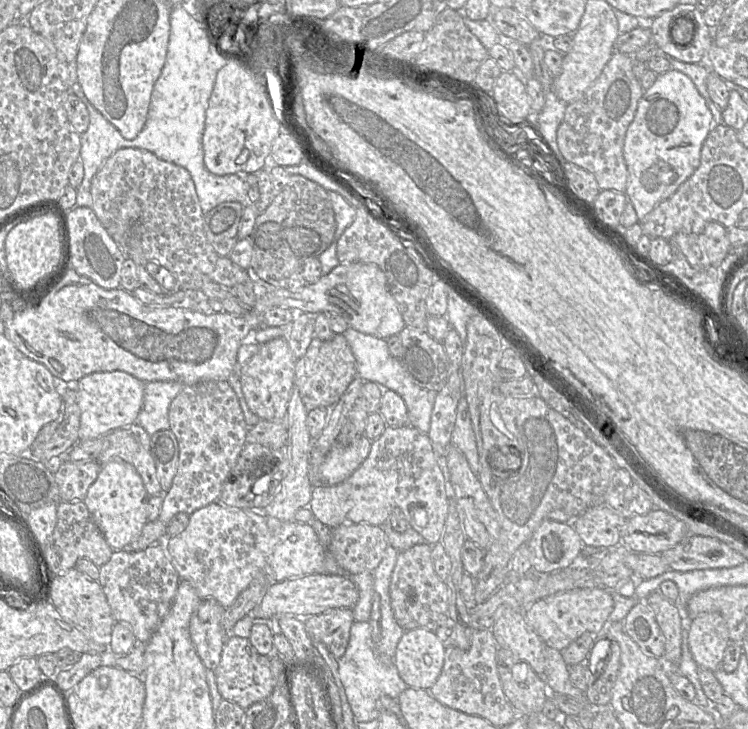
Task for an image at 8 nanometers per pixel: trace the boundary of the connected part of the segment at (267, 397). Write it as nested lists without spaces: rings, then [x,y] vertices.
[[[278,337],[261,344],[258,352],[246,364],[240,366],[240,382],[244,398],[249,409],[260,420],[286,421],[288,402],[295,384],[296,361],[287,339]]]

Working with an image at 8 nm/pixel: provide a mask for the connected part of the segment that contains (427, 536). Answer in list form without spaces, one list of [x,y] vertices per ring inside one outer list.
[[[410,424],[402,427],[386,425],[380,437],[372,441],[367,458],[347,479],[337,485],[321,485],[313,488],[309,508],[315,518],[330,528],[335,528],[344,522],[370,523],[380,526],[388,519],[394,508],[399,508],[410,527],[416,530],[426,543],[434,545],[441,541],[449,510],[440,456],[435,451],[428,434],[421,433]]]

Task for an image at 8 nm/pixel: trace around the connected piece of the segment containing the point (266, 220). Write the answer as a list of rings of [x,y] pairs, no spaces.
[[[291,175],[289,182],[283,188],[283,190],[274,195],[271,204],[267,207],[267,209],[264,212],[262,212],[256,218],[253,230],[250,236],[248,237],[252,245],[252,259],[250,267],[252,268],[253,272],[257,277],[262,279],[269,285],[284,288],[286,286],[287,280],[298,267],[303,267],[304,263],[309,259],[319,257],[319,255],[330,246],[330,244],[334,239],[335,230],[336,230],[335,215],[332,208],[332,204],[328,196],[328,192],[317,183],[310,181],[309,179],[306,179],[303,176]]]

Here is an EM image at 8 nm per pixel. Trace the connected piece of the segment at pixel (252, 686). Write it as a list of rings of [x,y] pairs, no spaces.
[[[227,635],[219,665],[214,670],[218,691],[223,699],[248,709],[266,699],[273,691],[275,679],[270,668],[270,657],[258,653],[248,638]]]

